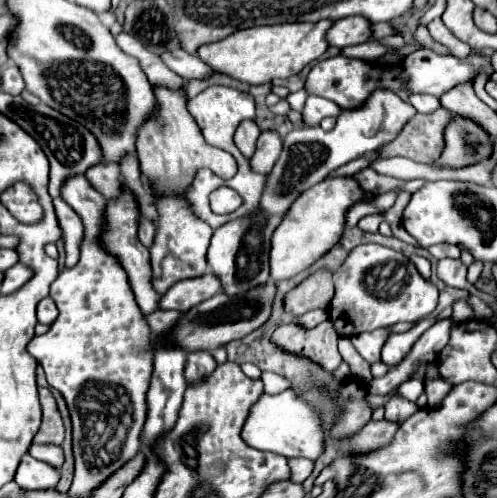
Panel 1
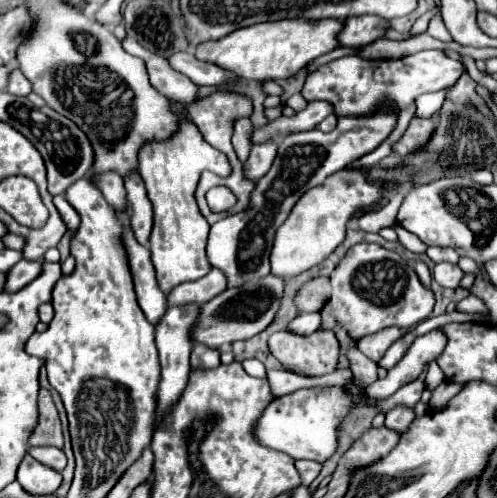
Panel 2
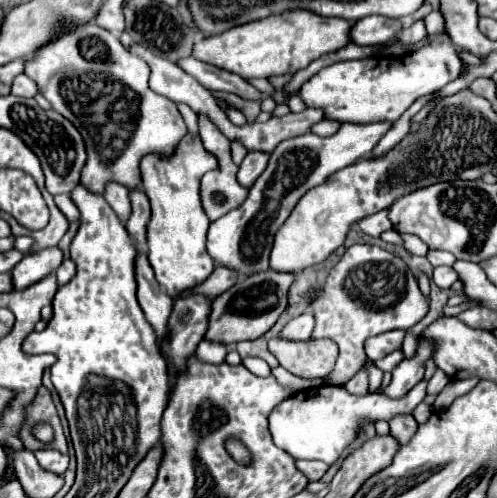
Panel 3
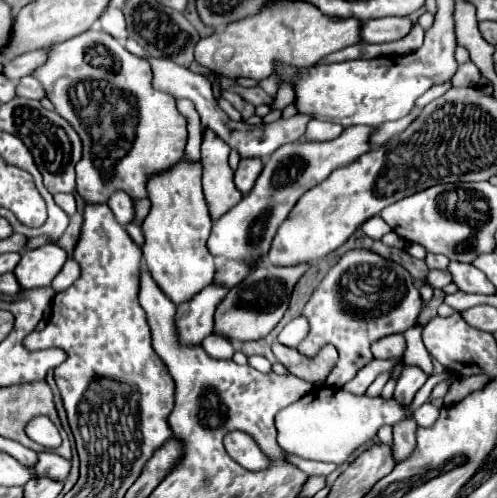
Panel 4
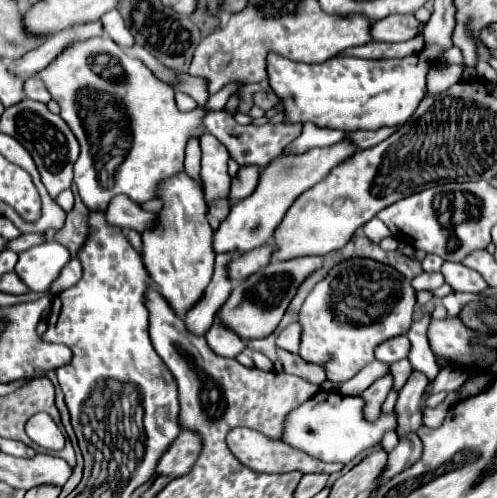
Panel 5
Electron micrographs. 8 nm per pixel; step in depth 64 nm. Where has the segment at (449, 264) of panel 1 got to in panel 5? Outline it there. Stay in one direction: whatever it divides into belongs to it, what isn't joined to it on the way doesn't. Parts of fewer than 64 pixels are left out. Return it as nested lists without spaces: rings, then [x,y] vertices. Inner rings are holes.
[[[424,272],[412,280],[414,290],[436,290],[444,284],[444,276],[440,272]]]

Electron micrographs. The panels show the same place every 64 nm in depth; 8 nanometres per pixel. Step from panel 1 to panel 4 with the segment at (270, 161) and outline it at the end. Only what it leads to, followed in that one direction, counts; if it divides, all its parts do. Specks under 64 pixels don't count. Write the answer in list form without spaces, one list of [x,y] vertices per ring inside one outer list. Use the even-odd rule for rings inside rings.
[[[242,158],[240,166],[234,174],[234,182],[240,188],[240,192],[248,194],[252,190],[252,184],[256,182],[256,176],[260,176],[264,168],[264,162],[260,158]]]

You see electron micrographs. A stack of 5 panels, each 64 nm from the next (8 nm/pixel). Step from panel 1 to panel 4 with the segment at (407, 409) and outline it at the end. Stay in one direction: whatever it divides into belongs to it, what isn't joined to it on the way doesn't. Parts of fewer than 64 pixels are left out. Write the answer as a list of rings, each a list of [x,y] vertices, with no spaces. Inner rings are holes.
[[[404,418],[400,422],[396,422],[394,426],[394,458],[402,460],[404,456],[408,456],[410,448],[416,444],[416,428],[418,424],[410,418]]]

